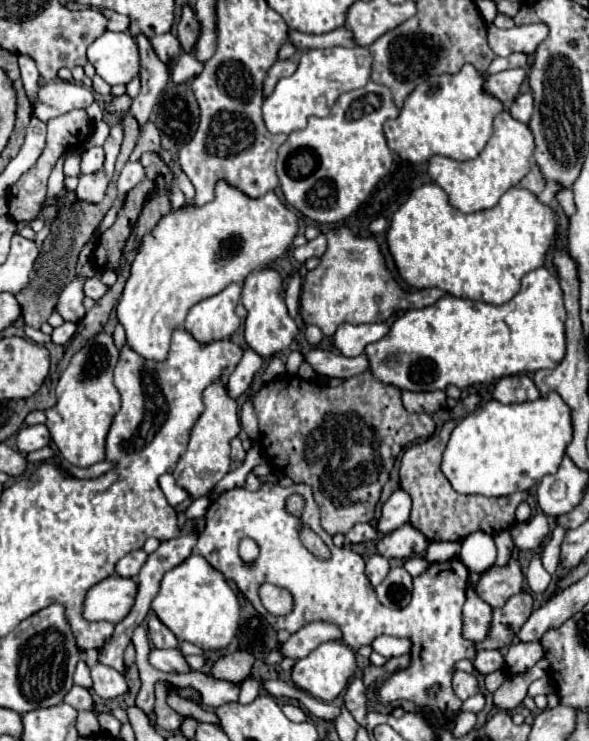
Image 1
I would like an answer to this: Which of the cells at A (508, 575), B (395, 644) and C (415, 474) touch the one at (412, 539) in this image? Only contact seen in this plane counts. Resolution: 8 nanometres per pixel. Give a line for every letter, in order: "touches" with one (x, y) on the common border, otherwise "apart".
A: apart
B: apart
C: touches (420, 532)

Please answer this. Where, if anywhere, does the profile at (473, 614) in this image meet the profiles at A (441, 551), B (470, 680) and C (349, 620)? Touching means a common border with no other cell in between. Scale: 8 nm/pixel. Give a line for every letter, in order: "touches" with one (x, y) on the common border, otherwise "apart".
A: apart
B: apart
C: touches (463, 618)

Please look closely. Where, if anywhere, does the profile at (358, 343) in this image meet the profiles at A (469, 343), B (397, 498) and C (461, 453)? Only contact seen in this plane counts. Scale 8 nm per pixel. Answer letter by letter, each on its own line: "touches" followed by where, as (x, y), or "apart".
A: touches (376, 340)
B: apart
C: apart

